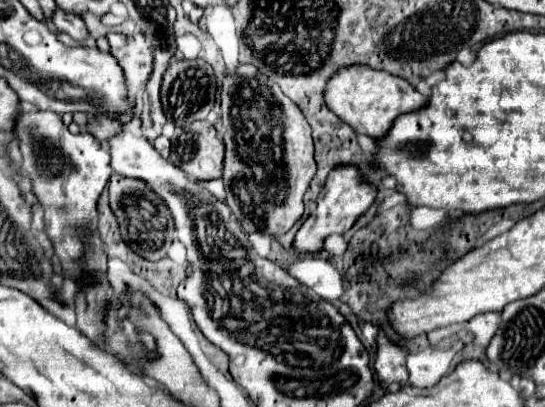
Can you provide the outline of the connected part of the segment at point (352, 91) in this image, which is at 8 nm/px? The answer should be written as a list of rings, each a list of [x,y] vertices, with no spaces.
[[[349,66],[349,68],[341,68],[329,80],[325,90],[325,102],[357,134],[365,134],[379,140],[387,136],[387,132],[391,130],[391,124],[401,114],[425,108],[427,96],[419,94],[407,80],[393,76],[389,72],[371,70],[369,66]]]

